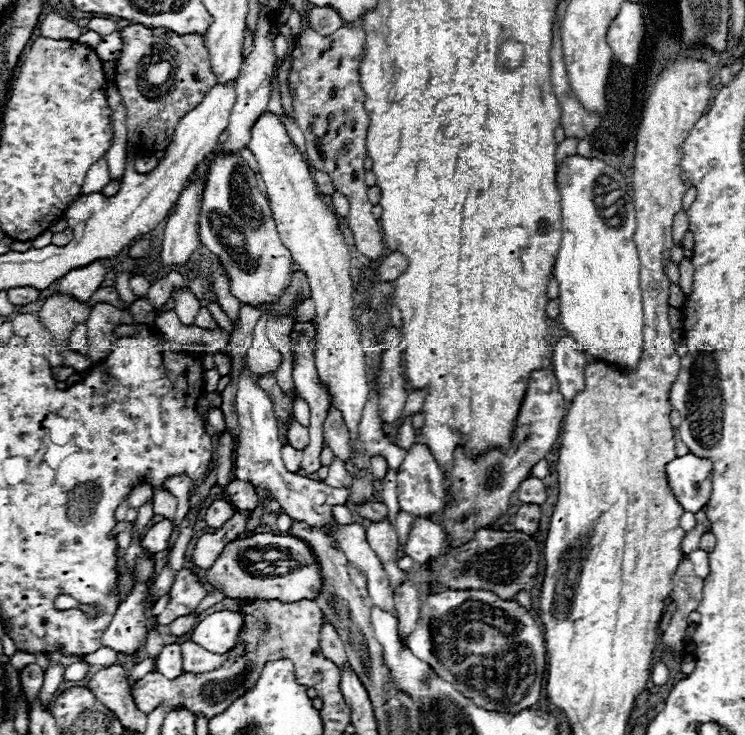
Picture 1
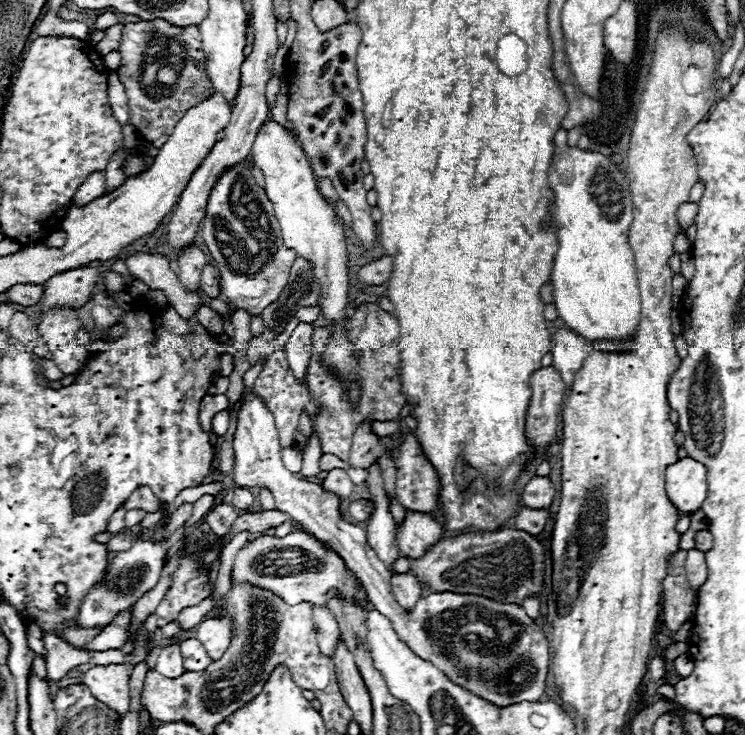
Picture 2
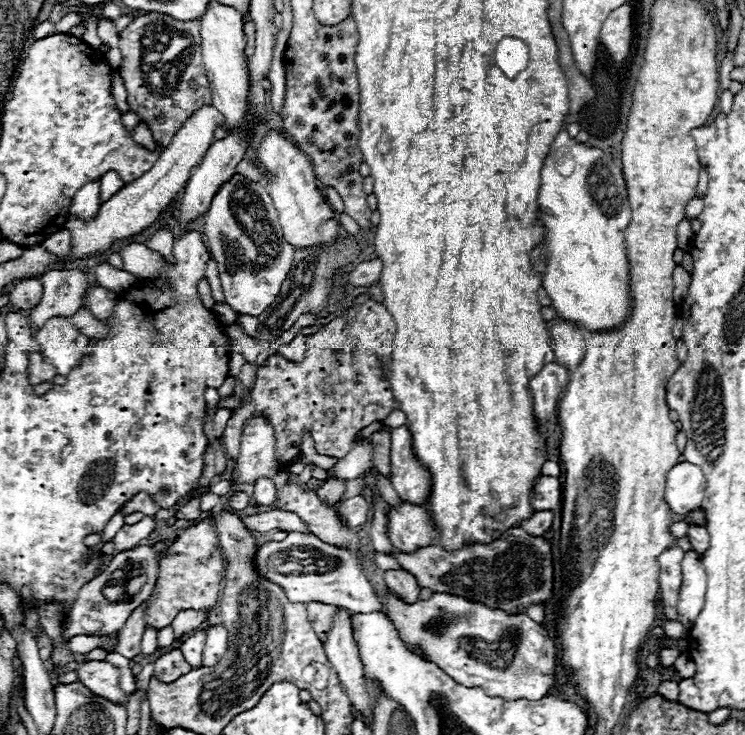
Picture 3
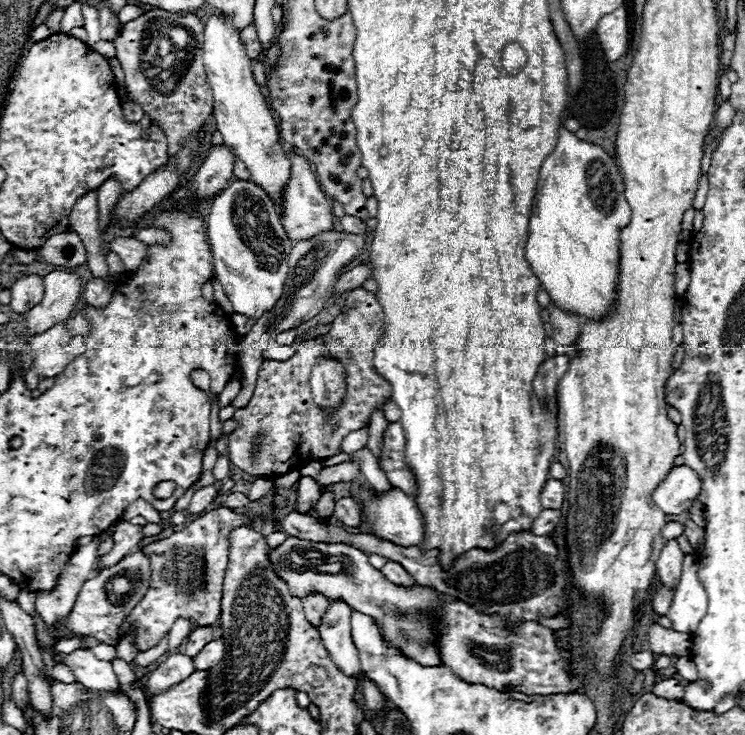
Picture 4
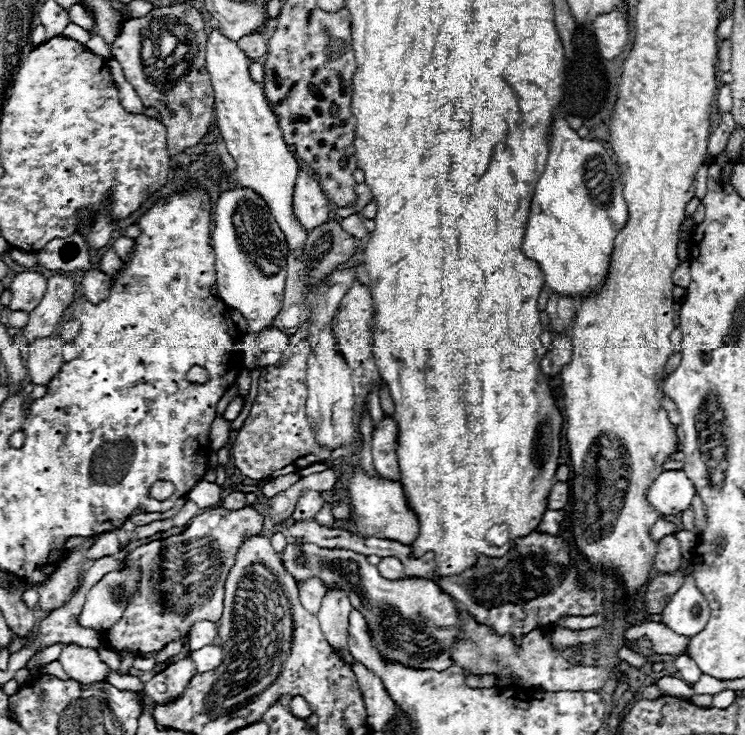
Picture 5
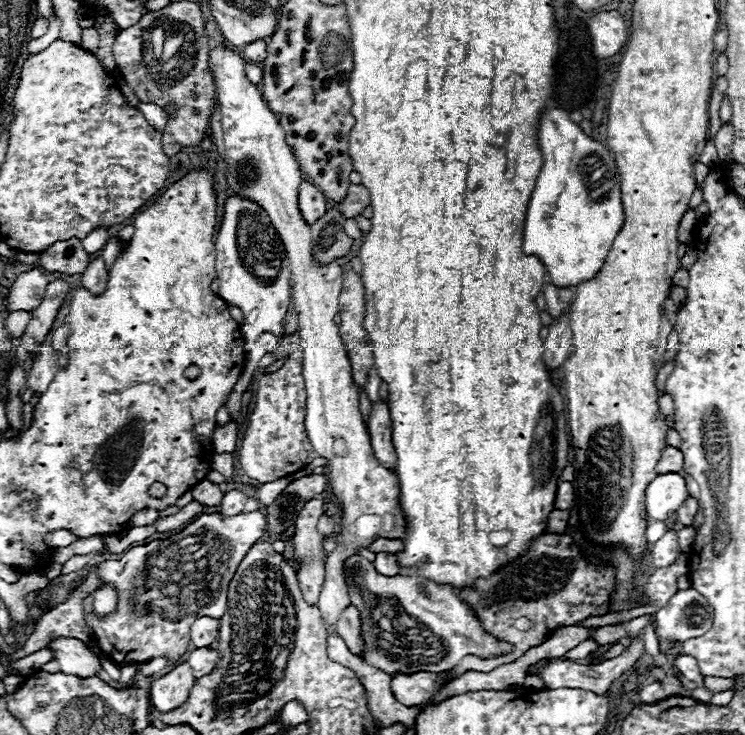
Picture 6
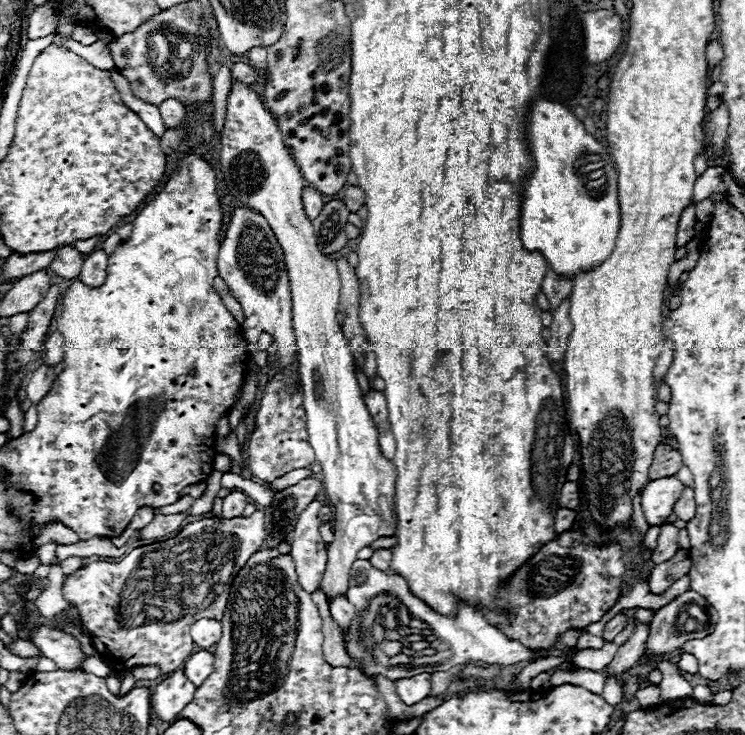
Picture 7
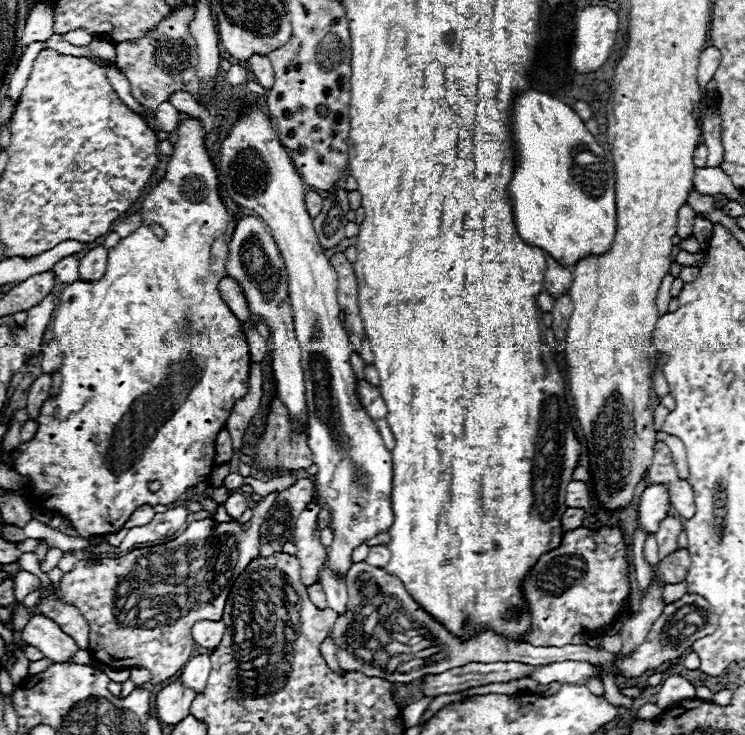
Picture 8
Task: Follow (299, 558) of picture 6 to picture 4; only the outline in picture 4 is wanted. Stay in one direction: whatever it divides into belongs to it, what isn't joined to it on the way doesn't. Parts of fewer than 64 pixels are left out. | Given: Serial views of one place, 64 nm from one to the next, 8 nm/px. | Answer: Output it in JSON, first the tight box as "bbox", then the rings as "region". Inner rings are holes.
{"bbox":[294,476,330,628],"region":[[[302,476],[298,480],[298,500],[296,500],[294,508],[304,514],[310,508],[310,502],[316,502],[320,498],[320,490],[322,490],[322,486],[316,484],[314,478]],[[306,596],[306,598],[302,598],[302,606],[304,606],[306,618],[310,620],[310,624],[314,624],[316,628],[320,628],[322,616],[326,614],[330,602],[324,596]]]}

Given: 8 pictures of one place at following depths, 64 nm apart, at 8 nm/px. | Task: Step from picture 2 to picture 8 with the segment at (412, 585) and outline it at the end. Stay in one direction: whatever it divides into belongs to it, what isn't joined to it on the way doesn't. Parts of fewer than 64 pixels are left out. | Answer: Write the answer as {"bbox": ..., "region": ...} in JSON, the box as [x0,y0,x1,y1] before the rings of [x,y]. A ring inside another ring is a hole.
{"bbox":[366,546,390,568],"region":[[[372,546],[366,562],[368,562],[370,566],[384,568],[384,566],[390,562],[390,550],[388,550],[386,546]]]}

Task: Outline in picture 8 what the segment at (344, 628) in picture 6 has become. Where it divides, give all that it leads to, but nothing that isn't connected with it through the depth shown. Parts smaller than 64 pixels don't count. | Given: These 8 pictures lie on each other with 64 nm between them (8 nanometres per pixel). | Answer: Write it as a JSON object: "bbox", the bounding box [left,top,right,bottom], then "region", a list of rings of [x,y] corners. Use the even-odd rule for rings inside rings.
{"bbox":[320,570,348,614],"region":[[[328,570],[322,572],[320,576],[320,584],[326,592],[328,598],[328,606],[336,612],[336,614],[346,614],[348,612],[348,594],[346,594],[346,584],[342,580],[336,580]]]}

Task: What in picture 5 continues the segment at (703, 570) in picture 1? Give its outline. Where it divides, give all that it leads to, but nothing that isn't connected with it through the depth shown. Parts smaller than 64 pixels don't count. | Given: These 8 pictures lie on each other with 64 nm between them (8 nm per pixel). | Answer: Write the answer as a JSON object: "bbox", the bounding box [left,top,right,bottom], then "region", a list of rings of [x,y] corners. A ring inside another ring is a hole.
{"bbox":[662,562,710,636],"region":[[[686,562],[682,586],[670,598],[668,606],[662,612],[662,618],[668,628],[672,628],[676,634],[682,636],[694,636],[706,626],[710,618],[710,608],[706,596],[694,584],[694,578],[690,574],[690,562]],[[694,608],[698,608],[698,612]]]}

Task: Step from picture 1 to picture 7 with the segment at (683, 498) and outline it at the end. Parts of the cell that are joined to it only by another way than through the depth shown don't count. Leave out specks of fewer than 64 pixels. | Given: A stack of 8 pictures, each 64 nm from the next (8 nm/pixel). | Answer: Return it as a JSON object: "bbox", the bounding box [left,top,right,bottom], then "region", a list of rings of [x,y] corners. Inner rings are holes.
{"bbox":[642,478,684,526],"region":[[[662,478],[650,480],[642,492],[642,510],[650,526],[664,524],[666,518],[672,514],[676,500],[682,496],[684,484],[676,478]]]}

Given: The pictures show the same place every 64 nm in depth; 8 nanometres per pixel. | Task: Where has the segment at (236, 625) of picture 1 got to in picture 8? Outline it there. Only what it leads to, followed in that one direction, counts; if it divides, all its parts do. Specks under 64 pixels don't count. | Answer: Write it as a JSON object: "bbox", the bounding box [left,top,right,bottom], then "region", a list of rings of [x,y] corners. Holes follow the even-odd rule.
{"bbox":[180,654,212,692],"region":[[[198,654],[198,656],[194,656],[186,662],[180,676],[182,676],[182,680],[188,688],[192,688],[196,692],[202,692],[206,688],[206,680],[208,680],[210,670],[212,670],[210,656],[208,654]]]}

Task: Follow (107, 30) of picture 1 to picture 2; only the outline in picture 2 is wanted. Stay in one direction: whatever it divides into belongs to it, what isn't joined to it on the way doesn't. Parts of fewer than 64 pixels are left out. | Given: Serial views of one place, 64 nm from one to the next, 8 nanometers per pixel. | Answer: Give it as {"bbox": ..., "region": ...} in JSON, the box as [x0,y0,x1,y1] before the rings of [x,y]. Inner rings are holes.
{"bbox":[94,10,116,30],"region":[[[108,10],[108,12],[104,12],[104,14],[100,14],[100,16],[96,18],[94,30],[108,30],[110,26],[114,26],[114,22],[116,22],[116,16],[114,16],[112,10]]]}

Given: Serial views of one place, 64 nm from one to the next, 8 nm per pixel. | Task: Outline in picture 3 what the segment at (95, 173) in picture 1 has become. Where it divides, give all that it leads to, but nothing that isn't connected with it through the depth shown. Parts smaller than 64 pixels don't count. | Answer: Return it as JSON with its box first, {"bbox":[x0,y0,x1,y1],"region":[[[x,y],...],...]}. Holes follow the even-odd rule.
{"bbox":[70,180,100,218],"region":[[[92,180],[90,184],[84,184],[76,196],[72,198],[70,212],[80,218],[92,218],[98,212],[100,206],[100,180]]]}

